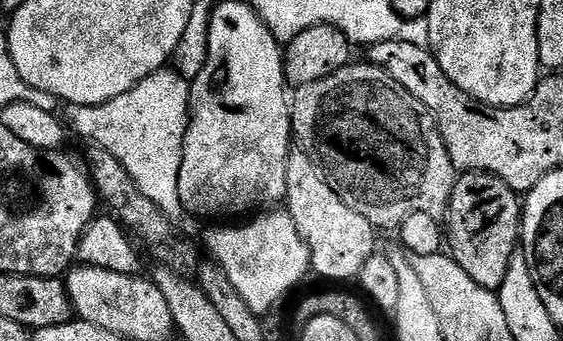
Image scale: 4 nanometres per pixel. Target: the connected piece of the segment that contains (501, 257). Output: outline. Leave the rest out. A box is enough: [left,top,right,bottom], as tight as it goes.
[445,170,523,291]

